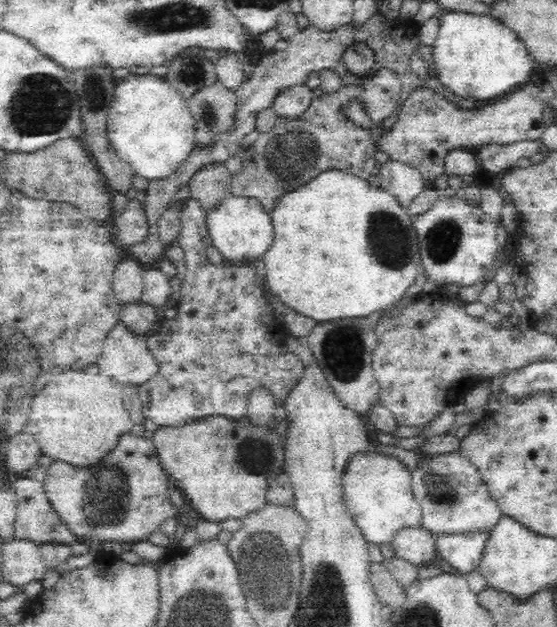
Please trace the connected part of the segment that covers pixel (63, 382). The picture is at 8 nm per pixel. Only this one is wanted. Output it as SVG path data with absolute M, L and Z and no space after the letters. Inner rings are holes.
M64 369L56 377L33 395L29 419L22 431L35 435L43 453L53 460L91 467L109 455L119 439L131 434L133 429L134 421L119 401L122 388L114 383L113 378L99 373L87 375L86 371L77 373Z

